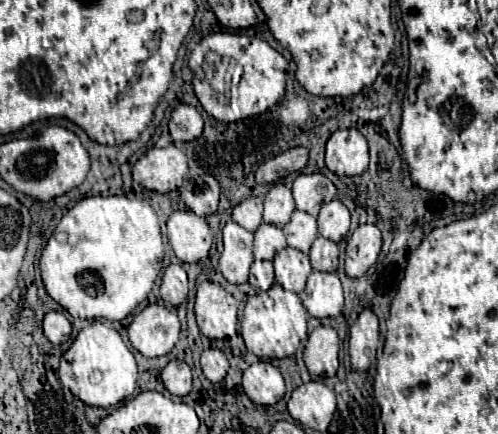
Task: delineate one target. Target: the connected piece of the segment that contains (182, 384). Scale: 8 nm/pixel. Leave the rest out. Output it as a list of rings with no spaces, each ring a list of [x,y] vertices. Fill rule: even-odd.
[[[171,360],[161,370],[161,380],[175,396],[185,396],[191,392],[191,368],[183,360]]]

